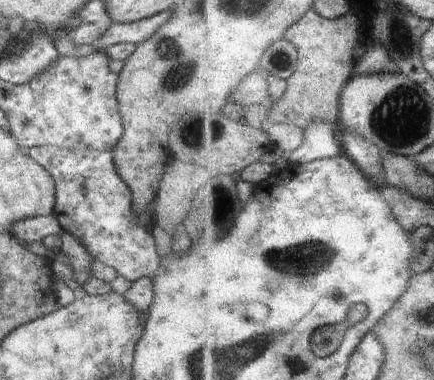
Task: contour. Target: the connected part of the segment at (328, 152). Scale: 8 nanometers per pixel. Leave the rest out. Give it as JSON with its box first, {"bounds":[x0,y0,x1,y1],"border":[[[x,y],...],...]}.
{"bounds":[293,122,341,163],"border":[[[325,122],[312,123],[305,133],[305,145],[293,153],[293,161],[311,163],[323,157],[337,157],[341,147],[335,137],[335,125]]]}

